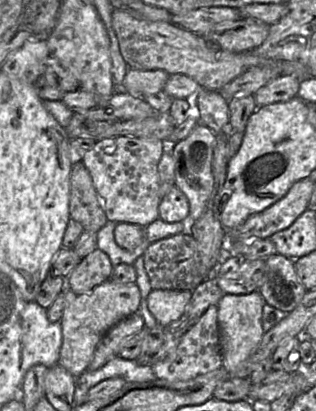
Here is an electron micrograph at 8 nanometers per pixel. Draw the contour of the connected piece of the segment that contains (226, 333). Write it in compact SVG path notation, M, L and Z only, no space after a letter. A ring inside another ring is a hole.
M258 290L248 294L225 294L218 303L218 326L222 367L228 372L235 371L247 360L260 343L264 334L262 313L265 301Z

